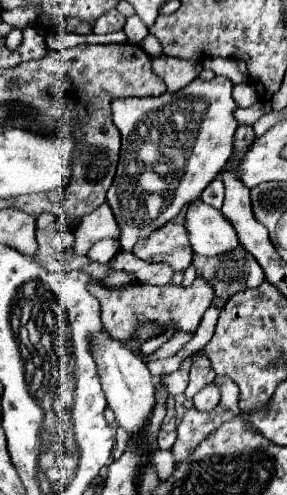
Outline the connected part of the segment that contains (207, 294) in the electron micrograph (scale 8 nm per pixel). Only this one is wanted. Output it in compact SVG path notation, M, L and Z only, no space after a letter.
M197 276L193 280L191 286L183 288L181 284L173 286L151 286L151 284L129 284L125 288L103 288L101 284L93 282L89 284L89 292L101 302L101 320L105 330L119 338L119 340L127 340L129 336L133 336L135 326L141 322L157 322L163 328L169 328L171 324L175 324L175 328L179 330L197 330L205 310L213 304L215 292L211 288L211 284L203 282L201 276Z

